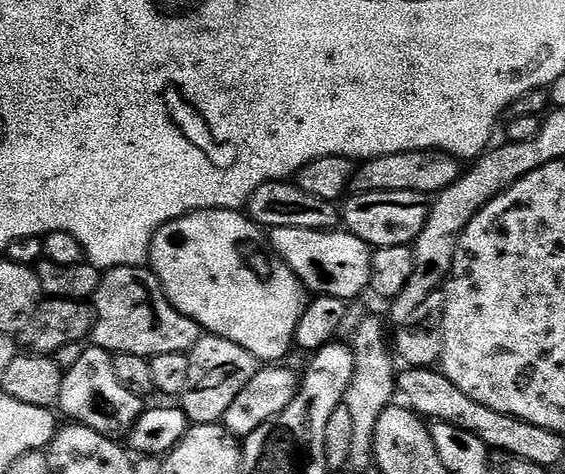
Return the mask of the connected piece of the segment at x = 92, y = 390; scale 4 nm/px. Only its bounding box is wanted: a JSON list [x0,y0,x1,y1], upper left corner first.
[58,346,146,438]

